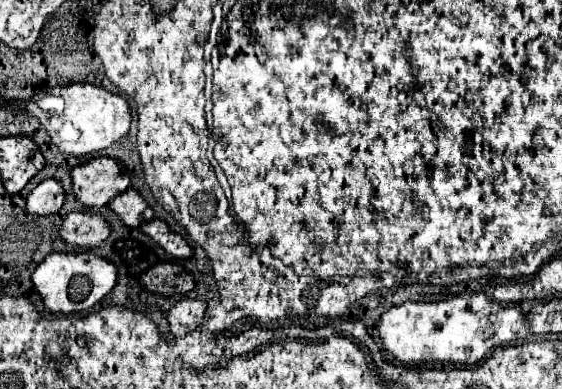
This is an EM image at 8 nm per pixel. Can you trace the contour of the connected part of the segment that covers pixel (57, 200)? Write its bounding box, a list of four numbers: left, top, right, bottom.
[26,178,64,216]

